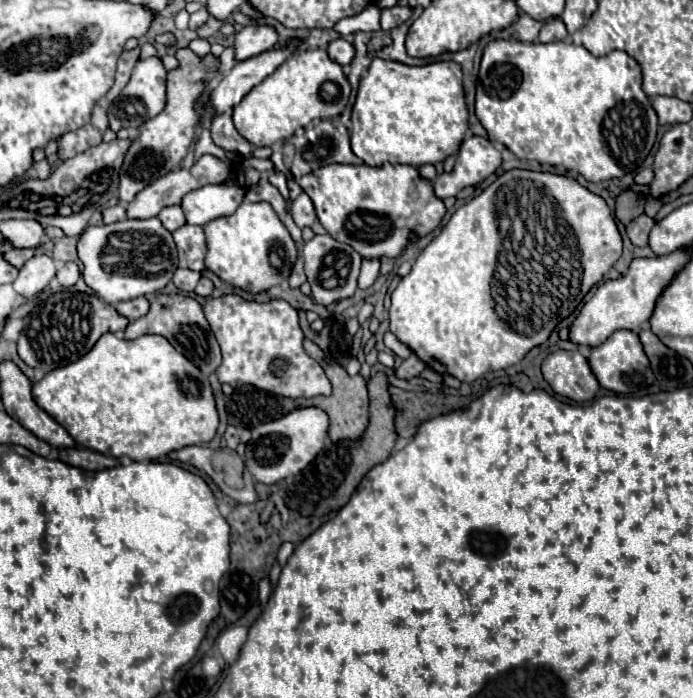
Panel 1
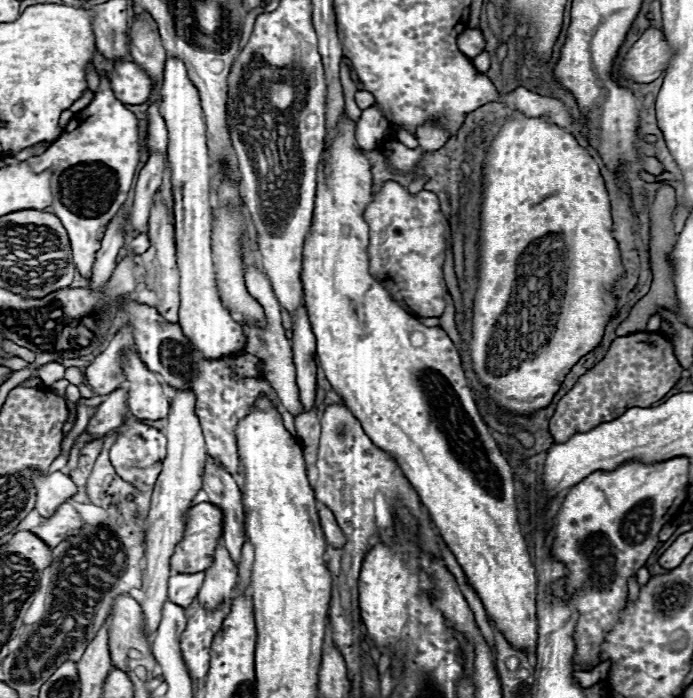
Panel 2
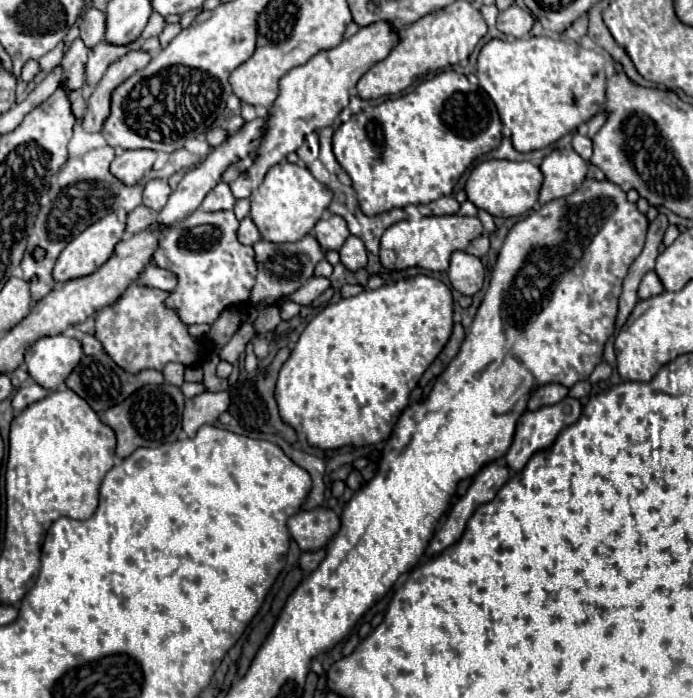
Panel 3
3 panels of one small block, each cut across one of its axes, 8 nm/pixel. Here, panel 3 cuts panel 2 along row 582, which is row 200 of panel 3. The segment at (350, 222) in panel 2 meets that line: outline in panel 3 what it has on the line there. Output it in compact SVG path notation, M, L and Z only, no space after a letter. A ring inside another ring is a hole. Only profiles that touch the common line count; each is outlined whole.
M486 160L478 164L468 182L466 182L466 194L468 200L474 202L480 210L486 210L495 217L518 217L528 212L536 200L542 186L542 172L532 162L512 162L512 160Z

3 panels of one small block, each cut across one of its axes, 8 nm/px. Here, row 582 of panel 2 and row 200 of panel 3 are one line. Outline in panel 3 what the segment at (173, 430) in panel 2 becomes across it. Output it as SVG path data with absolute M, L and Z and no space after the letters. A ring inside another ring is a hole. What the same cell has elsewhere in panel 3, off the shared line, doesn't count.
M150 180L144 188L144 196L142 196L142 204L160 212L166 202L168 202L168 196L170 196L170 186L166 180Z

